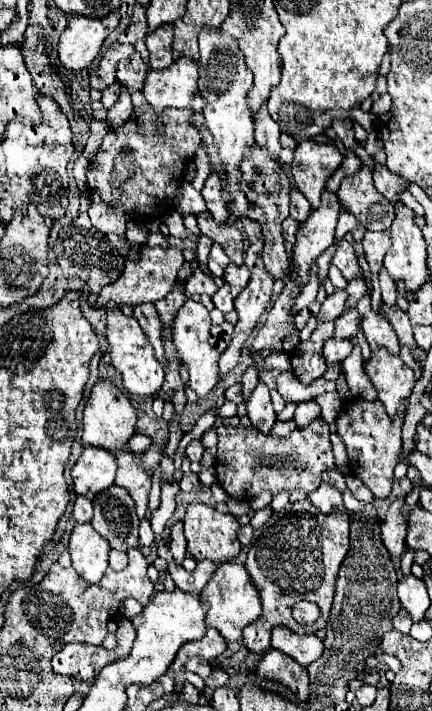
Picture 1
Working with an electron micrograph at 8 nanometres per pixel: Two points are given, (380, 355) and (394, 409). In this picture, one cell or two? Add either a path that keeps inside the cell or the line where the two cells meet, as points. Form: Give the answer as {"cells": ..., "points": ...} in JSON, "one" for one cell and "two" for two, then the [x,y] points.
{"cells":"one","points":[[392,404]]}

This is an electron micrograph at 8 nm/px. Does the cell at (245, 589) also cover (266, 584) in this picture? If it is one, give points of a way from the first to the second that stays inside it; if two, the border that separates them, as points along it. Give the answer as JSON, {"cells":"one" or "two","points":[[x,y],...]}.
{"cells":"two","points":[[242,640],[242,631],[245,629],[245,626],[256,622],[262,612],[257,585],[252,581],[243,560]]}

